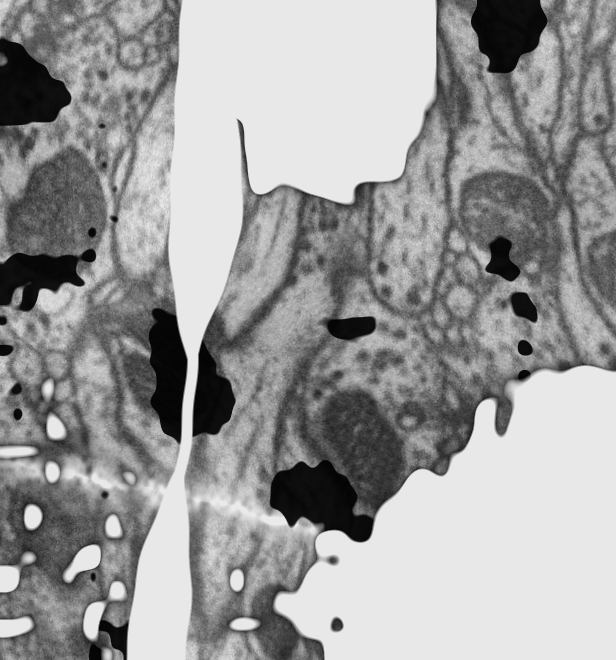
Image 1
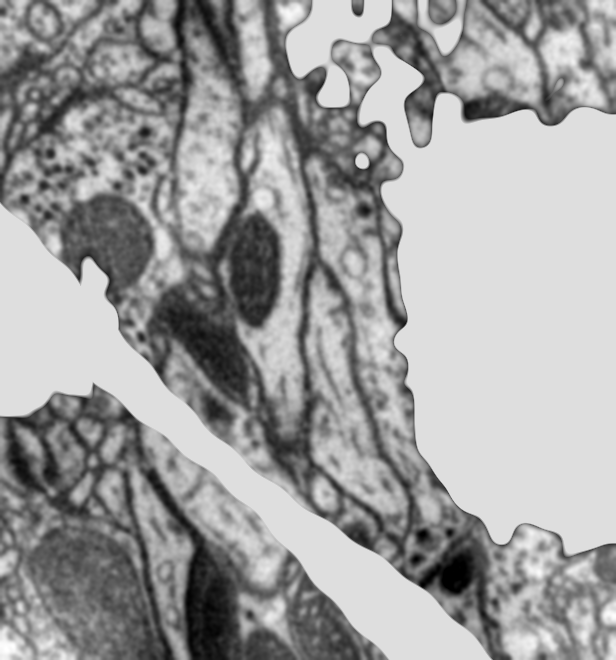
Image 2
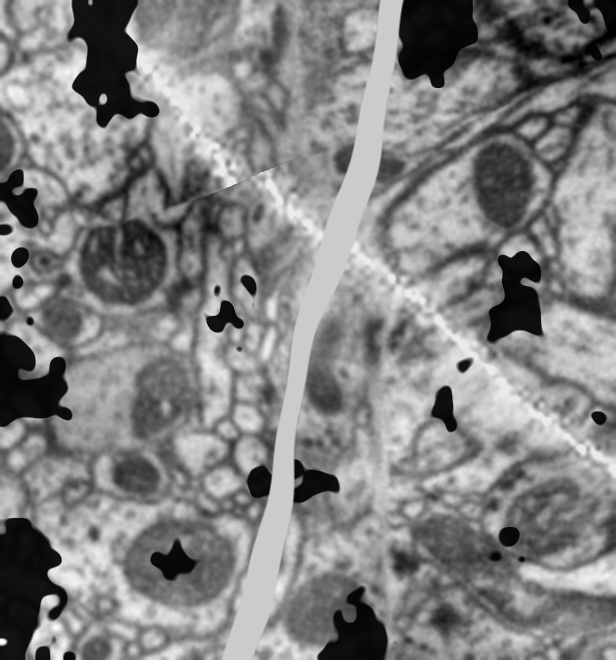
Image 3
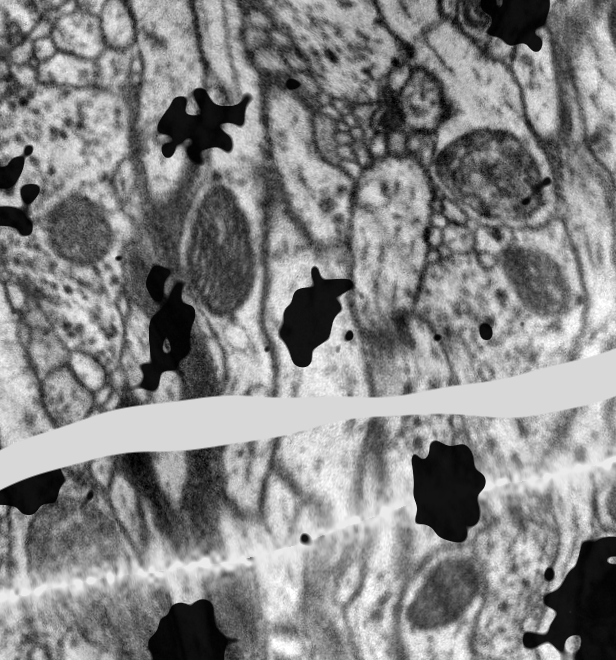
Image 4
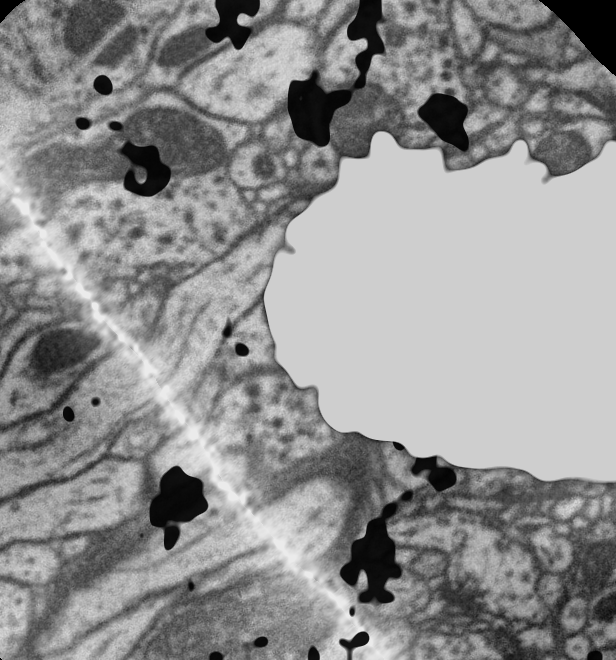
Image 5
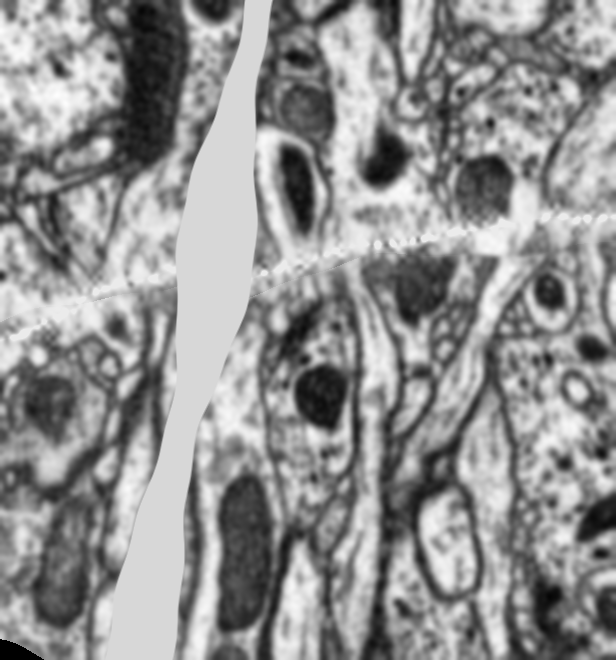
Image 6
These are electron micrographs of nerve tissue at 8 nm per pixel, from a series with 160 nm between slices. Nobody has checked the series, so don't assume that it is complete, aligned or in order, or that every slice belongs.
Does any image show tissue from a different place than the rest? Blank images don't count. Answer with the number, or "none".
3

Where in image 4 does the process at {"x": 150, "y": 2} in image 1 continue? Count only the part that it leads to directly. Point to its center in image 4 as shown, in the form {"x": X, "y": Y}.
{"x": 76, "y": 32}

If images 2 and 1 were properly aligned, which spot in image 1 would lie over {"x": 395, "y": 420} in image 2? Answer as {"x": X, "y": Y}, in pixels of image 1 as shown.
{"x": 382, "y": 420}

